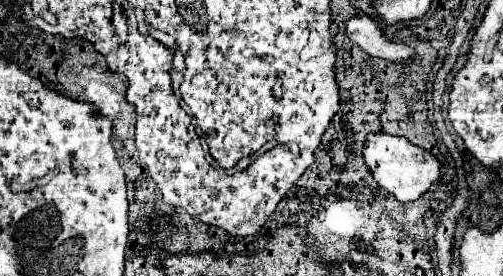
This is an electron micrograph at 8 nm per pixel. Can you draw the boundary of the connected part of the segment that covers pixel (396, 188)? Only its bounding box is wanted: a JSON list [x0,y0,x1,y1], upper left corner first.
[363,132,441,202]

